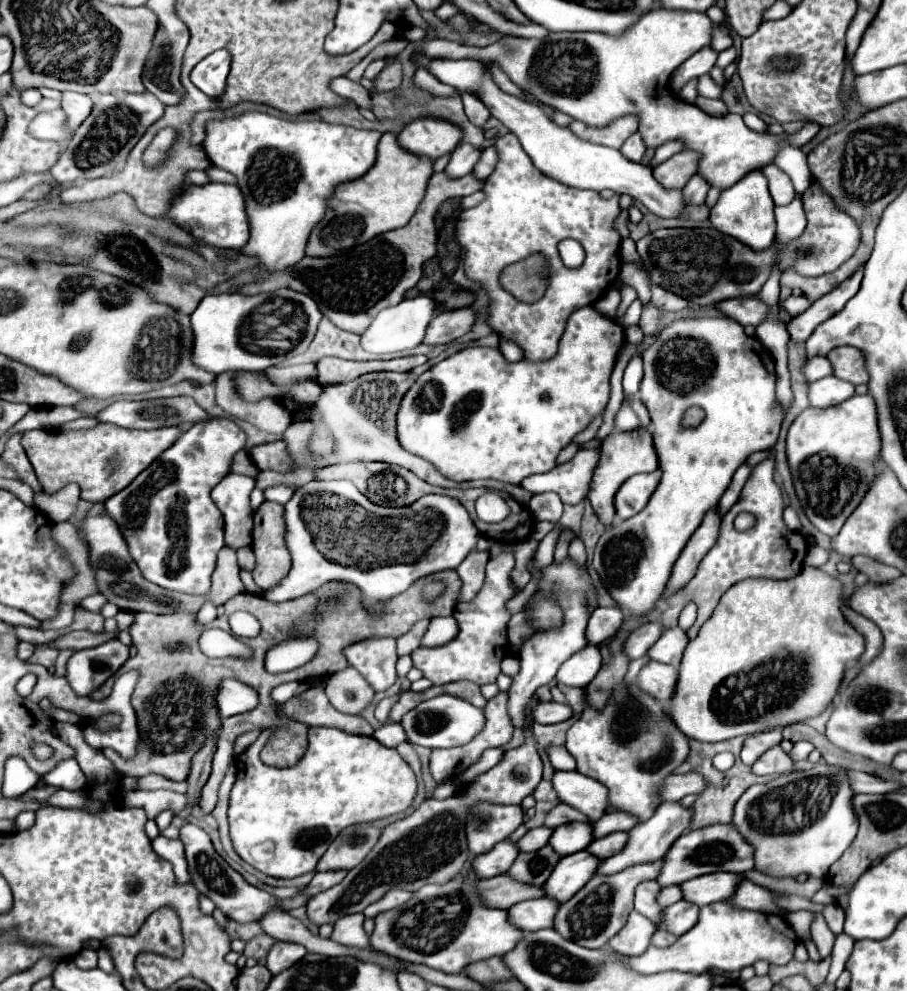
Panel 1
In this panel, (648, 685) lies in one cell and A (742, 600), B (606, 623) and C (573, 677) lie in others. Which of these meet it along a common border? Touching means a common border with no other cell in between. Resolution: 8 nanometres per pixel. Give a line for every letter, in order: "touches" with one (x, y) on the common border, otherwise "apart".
A: touches (674, 687)
B: apart
C: apart

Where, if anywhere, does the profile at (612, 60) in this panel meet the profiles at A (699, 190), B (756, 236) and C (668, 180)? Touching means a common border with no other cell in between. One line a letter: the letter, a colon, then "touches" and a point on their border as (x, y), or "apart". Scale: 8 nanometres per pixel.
A: touches (703, 179)
B: touches (741, 178)
C: touches (699, 157)

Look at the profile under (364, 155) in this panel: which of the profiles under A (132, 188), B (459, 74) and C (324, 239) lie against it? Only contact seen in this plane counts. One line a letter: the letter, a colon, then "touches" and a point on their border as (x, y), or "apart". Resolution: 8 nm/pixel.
A: touches (206, 154)
B: apart
C: touches (339, 184)

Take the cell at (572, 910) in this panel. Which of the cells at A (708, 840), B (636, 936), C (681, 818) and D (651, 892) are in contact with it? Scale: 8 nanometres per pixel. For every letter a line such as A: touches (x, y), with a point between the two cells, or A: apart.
A: touches (659, 870)
B: touches (621, 928)
C: touches (628, 867)
D: touches (636, 887)

